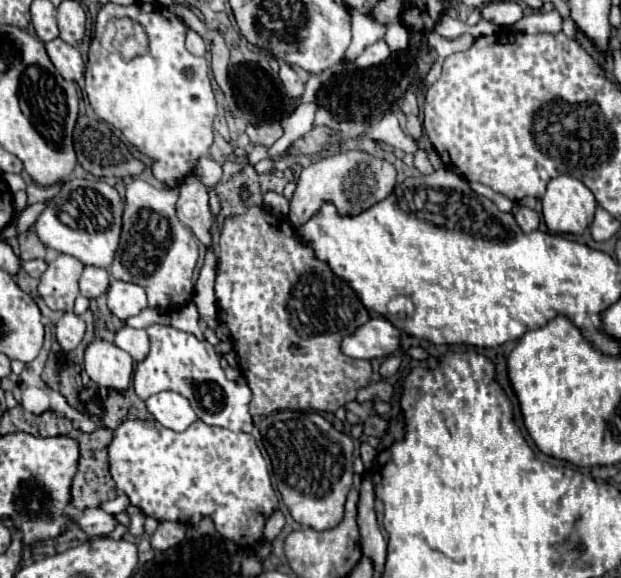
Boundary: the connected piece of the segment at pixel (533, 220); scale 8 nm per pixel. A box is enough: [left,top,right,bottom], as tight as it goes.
[513,206,539,232]

